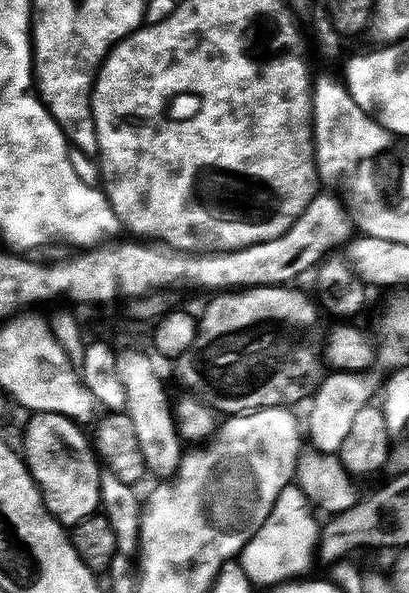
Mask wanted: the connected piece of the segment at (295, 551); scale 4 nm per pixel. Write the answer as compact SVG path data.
M287 484L275 497L275 506L267 522L243 548L240 555L241 566L287 566L291 572L310 570L316 563L320 541L320 522L314 519L311 499L302 487Z

